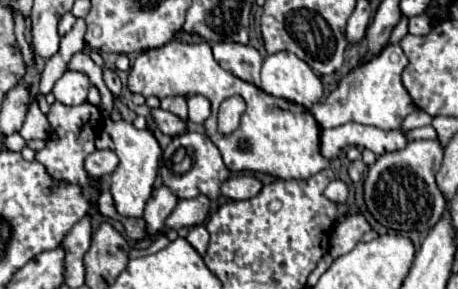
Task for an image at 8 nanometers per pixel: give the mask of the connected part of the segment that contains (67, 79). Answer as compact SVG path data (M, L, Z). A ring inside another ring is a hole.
M68 70L66 74L62 74L62 78L54 84L52 94L56 96L56 100L64 106L78 106L86 102L88 96L88 88L90 82L84 74L80 72L72 72Z

